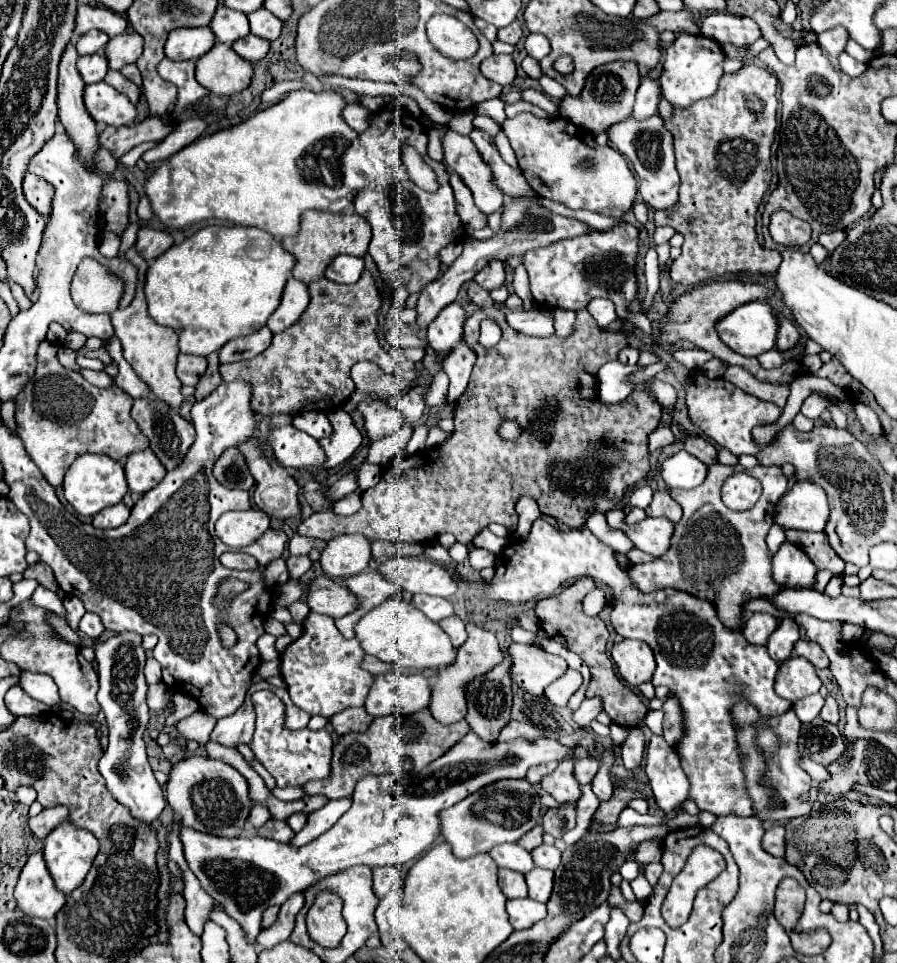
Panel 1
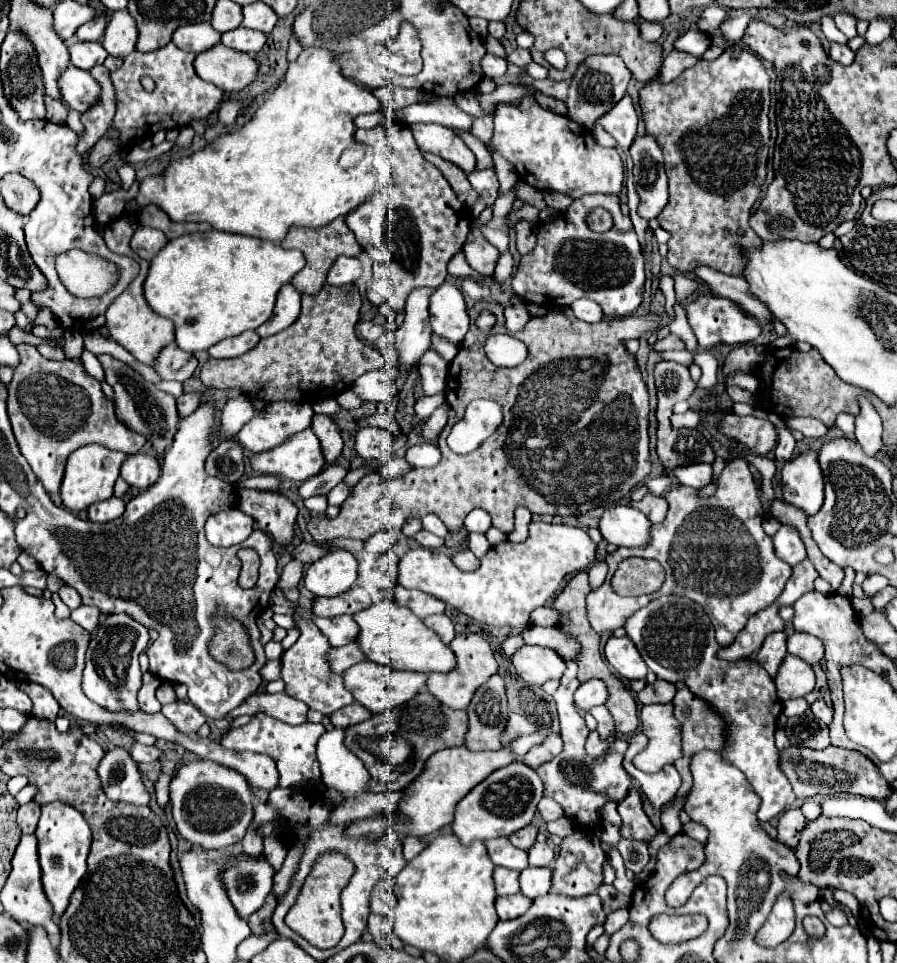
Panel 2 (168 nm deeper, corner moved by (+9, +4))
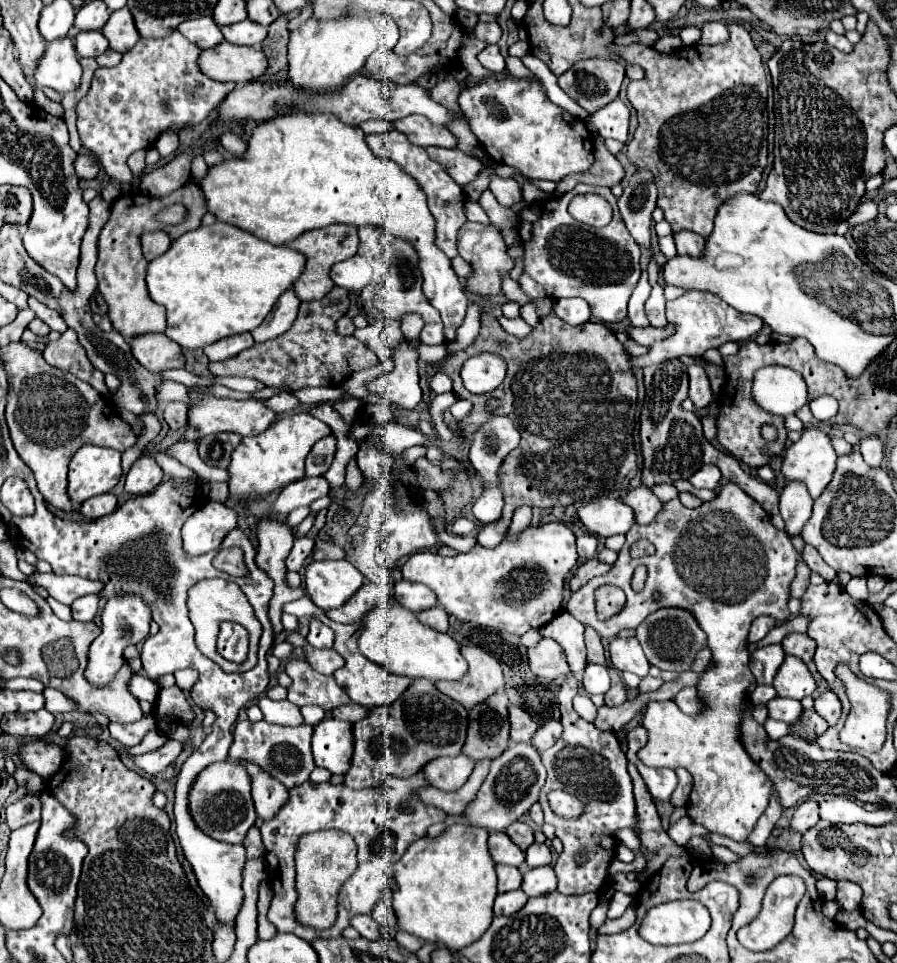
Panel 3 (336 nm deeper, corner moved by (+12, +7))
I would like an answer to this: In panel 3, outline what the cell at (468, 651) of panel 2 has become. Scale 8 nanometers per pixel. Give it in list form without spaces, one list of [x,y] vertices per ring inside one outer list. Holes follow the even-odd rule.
[[[477,645],[461,647],[461,655],[469,663],[467,673],[457,681],[437,681],[437,689],[461,703],[465,709],[477,705],[477,701],[485,701],[489,693],[503,689],[503,669],[501,663]]]

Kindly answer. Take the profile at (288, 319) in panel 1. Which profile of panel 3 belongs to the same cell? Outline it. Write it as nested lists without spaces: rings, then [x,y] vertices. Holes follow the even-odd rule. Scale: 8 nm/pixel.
[[[287,289],[279,299],[277,299],[277,305],[269,317],[267,323],[259,325],[257,329],[251,331],[253,339],[257,343],[261,341],[267,341],[267,339],[275,339],[279,335],[283,335],[295,321],[297,317],[297,311],[299,311],[299,297],[295,295],[293,289]]]

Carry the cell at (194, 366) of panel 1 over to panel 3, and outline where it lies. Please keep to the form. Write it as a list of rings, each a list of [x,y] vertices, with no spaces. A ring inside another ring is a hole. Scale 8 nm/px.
[[[163,333],[141,335],[129,343],[133,349],[133,357],[149,371],[161,373],[161,371],[185,367],[185,357],[181,353],[181,347]]]

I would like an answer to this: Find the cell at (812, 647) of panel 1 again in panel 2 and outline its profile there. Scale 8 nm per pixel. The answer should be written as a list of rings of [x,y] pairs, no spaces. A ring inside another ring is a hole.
[[[792,632],[788,636],[788,652],[802,658],[804,662],[818,664],[822,660],[820,656],[820,640],[812,634],[802,634],[802,632]]]

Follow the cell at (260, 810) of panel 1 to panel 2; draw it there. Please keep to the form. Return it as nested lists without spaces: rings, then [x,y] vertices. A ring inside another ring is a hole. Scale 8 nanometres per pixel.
[[[254,828],[248,830],[248,834],[244,836],[244,840],[240,844],[242,844],[242,854],[252,856],[252,858],[262,856],[262,836]]]

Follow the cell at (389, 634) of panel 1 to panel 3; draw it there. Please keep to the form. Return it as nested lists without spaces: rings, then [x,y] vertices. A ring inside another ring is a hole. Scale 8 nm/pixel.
[[[387,601],[375,605],[363,617],[363,633],[359,635],[361,653],[379,665],[383,665],[389,673],[407,675],[411,679],[425,677],[431,681],[439,679],[461,679],[467,669],[467,661],[459,653],[459,645],[447,635],[435,629],[429,629],[421,621],[417,621],[415,613],[401,607],[391,605]]]

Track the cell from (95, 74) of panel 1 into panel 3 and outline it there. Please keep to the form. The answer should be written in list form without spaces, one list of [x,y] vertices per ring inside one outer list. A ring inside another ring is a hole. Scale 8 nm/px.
[[[75,31],[73,39],[79,57],[99,57],[109,47],[101,31]]]

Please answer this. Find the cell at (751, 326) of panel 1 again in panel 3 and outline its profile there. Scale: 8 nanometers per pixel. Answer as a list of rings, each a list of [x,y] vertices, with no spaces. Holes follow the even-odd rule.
[[[691,291],[675,301],[667,301],[667,321],[677,325],[677,333],[665,341],[653,343],[649,355],[631,357],[633,367],[647,367],[651,363],[661,363],[675,359],[679,355],[703,355],[707,349],[719,348],[729,341],[747,341],[755,337],[763,325],[763,321],[755,315],[737,313],[731,305],[721,301],[717,295],[707,291]]]

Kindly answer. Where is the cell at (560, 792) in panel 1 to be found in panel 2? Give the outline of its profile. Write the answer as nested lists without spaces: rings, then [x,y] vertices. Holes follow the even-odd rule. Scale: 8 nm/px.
[[[566,662],[566,664],[568,664],[568,668],[566,668],[564,676],[560,678],[560,686],[554,694],[554,700],[558,704],[558,714],[560,714],[560,734],[564,740],[564,750],[554,760],[538,766],[536,772],[544,782],[544,796],[554,798],[562,806],[566,818],[574,820],[574,824],[578,828],[596,828],[600,822],[602,806],[610,798],[616,804],[620,800],[624,800],[624,796],[630,790],[632,778],[622,768],[622,758],[624,758],[622,754],[610,752],[604,758],[592,758],[586,754],[584,744],[586,744],[586,736],[590,730],[584,722],[584,716],[578,712],[578,708],[574,704],[574,692],[580,686],[580,682],[576,678],[578,666],[574,662]]]

